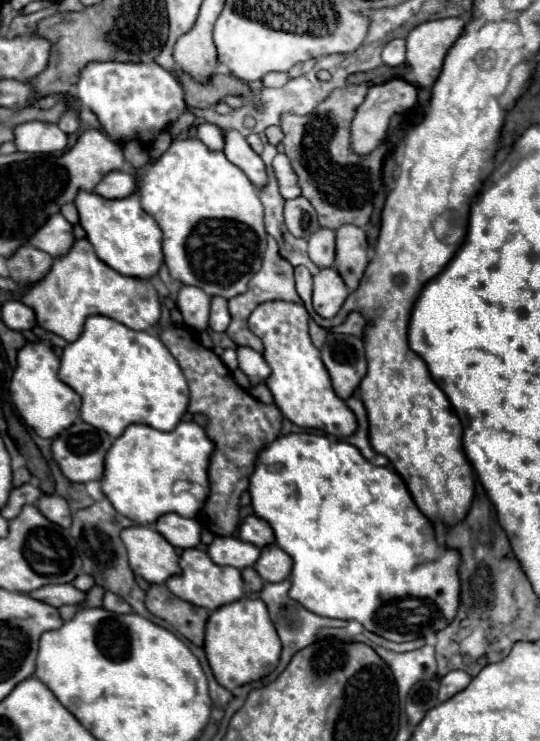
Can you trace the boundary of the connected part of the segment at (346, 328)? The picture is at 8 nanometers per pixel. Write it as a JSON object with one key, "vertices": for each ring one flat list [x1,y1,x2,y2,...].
{"vertices":[[350,312,348,314,348,318,346,318,346,322,342,324,342,326,338,326,338,328,334,328,334,330,338,330,338,332,344,332,344,334,352,334,352,336,362,336,362,330,364,330,364,318,362,318,362,314,358,314,358,312]]}

